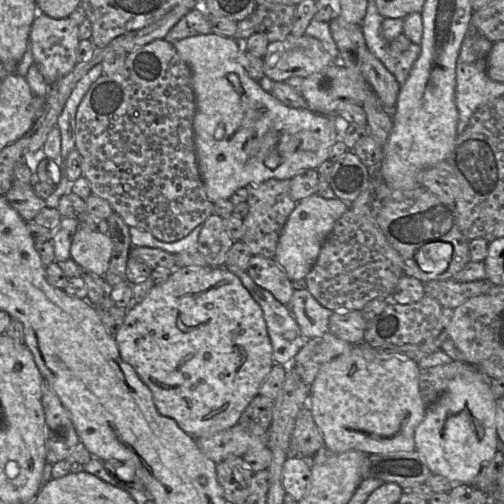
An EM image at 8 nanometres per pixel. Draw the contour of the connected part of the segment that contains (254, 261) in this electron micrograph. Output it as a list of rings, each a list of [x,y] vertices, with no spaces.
[[[252,255],[247,273],[256,284],[271,292],[280,303],[289,305],[294,292],[292,281],[275,259]]]

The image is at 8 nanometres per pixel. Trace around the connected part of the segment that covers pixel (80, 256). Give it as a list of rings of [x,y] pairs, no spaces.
[[[79,226],[73,237],[70,256],[83,270],[104,276],[112,253],[113,243],[109,235]]]

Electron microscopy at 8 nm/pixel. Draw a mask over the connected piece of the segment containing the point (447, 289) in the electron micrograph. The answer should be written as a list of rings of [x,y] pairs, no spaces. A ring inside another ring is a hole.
[[[454,279],[429,281],[424,284],[425,294],[436,299],[443,308],[460,306],[468,299],[490,295],[493,283],[489,280],[460,282]]]

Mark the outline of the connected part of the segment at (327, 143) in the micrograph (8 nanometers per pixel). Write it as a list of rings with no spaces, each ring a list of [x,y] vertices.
[[[214,33],[197,35],[173,43],[180,57],[190,66],[196,101],[193,118],[194,144],[200,176],[207,197],[213,203],[229,199],[241,187],[260,184],[269,179],[289,180],[300,170],[316,169],[329,159],[329,151],[341,138],[344,120],[327,116],[310,108],[292,108],[282,104],[253,80],[243,61],[242,43]]]

